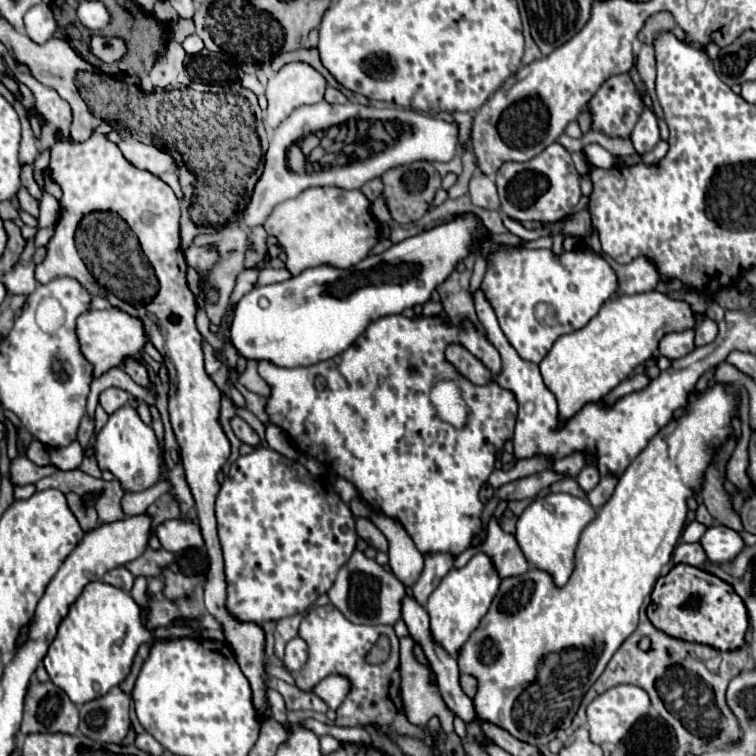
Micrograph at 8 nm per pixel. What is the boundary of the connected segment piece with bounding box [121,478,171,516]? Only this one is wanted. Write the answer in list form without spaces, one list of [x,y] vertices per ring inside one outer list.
[[[163,478],[161,482],[157,482],[155,486],[147,488],[145,492],[127,492],[121,498],[121,508],[125,512],[125,516],[135,516],[135,514],[143,514],[161,494],[165,494],[167,490],[171,490],[171,482],[167,478]]]

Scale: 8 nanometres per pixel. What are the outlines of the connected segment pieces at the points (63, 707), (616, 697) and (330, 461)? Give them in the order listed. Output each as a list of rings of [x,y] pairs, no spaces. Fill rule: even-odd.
[[[31,682],[25,698],[25,716],[21,734],[63,732],[77,734],[79,712],[69,696],[53,682]]]
[[[621,684],[615,688],[609,688],[607,692],[599,694],[589,706],[587,706],[587,724],[589,724],[589,734],[591,734],[591,742],[595,744],[617,744],[627,732],[629,728],[647,714],[651,706],[651,700],[647,696],[647,692],[643,692],[639,686],[631,686],[631,684]]]
[[[395,314],[371,322],[355,344],[331,360],[297,368],[279,368],[267,360],[261,360],[259,376],[271,388],[271,398],[267,402],[271,422],[293,438],[293,444],[303,454],[313,456],[321,464],[329,466],[337,476],[355,484],[361,498],[375,512],[401,522],[421,554],[427,556],[447,552],[455,558],[469,548],[473,538],[483,530],[483,504],[479,500],[479,490],[493,472],[495,458],[515,428],[515,398],[511,392],[499,388],[495,380],[479,386],[460,377],[445,360],[445,348],[449,344],[465,346],[493,376],[499,374],[499,354],[495,348],[491,348],[491,342],[487,336],[483,336],[483,330],[475,330],[473,324],[465,322],[463,328],[457,328],[445,324],[441,316],[421,316],[409,320],[403,314]],[[317,376],[327,380],[323,392],[319,392],[313,384]],[[437,376],[443,376],[445,380],[459,380],[461,396],[471,410],[471,418],[461,430],[443,422],[429,400],[429,392]]]

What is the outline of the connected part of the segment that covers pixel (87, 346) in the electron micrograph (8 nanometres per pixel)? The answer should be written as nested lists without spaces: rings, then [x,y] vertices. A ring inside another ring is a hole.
[[[105,308],[105,310],[89,310],[77,318],[77,340],[81,354],[85,360],[93,366],[93,376],[101,376],[113,366],[121,366],[123,356],[135,356],[139,362],[141,356],[139,352],[143,350],[143,344],[147,342],[147,336],[143,332],[143,324],[139,320],[131,320],[125,312],[119,312],[117,308]]]

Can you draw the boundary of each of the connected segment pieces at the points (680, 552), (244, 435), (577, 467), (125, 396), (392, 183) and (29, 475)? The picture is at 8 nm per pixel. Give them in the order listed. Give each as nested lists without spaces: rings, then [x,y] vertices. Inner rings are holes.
[[[681,542],[675,552],[673,552],[673,562],[675,564],[689,564],[689,566],[701,566],[707,560],[703,548],[699,548],[699,542],[695,544],[687,544]]]
[[[233,416],[231,418],[231,428],[235,432],[235,436],[245,442],[245,444],[251,444],[251,446],[259,446],[259,436],[253,432],[253,428],[239,416]]]
[[[573,452],[573,454],[565,456],[565,458],[555,460],[553,470],[557,470],[557,472],[567,472],[567,476],[573,476],[573,478],[575,478],[575,476],[583,470],[583,466],[587,464],[585,458],[587,458],[585,452]]]
[[[107,388],[107,390],[103,390],[99,394],[99,404],[103,406],[103,410],[107,414],[111,414],[117,408],[121,408],[123,404],[127,404],[129,398],[131,398],[131,394],[125,392],[125,390],[121,390],[121,388]]]
[[[421,160],[421,162],[413,162],[413,164],[405,164],[405,166],[387,170],[381,176],[381,182],[383,182],[383,198],[391,212],[391,218],[399,224],[409,224],[409,222],[417,222],[427,212],[437,188],[441,186],[441,176],[433,168],[431,162]]]
[[[17,456],[9,464],[9,480],[13,486],[25,486],[25,484],[35,484],[43,476],[51,476],[55,472],[53,466],[39,468],[35,466],[27,456]]]

